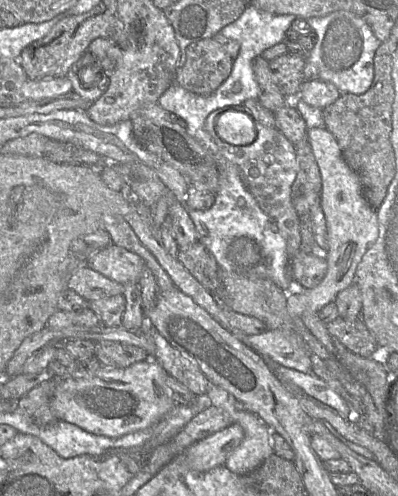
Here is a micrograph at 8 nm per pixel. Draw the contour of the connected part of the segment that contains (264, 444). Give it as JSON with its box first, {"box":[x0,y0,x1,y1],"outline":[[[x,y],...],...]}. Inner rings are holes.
{"box":[207,383,273,475],"outline":[[[209,383],[207,396],[211,406],[226,412],[233,423],[238,423],[244,430],[244,438],[226,458],[225,466],[233,473],[246,475],[258,468],[270,455],[273,448],[271,429],[257,415],[247,411],[226,390]]]}

